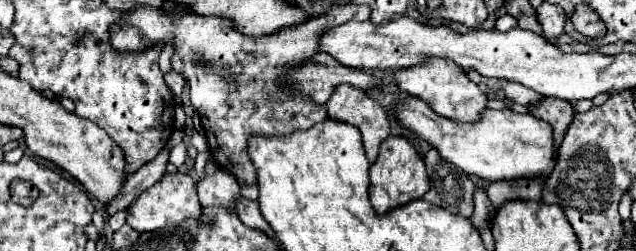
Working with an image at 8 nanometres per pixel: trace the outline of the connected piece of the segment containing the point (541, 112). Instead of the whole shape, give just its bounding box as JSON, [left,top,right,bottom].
[530,97,574,147]

